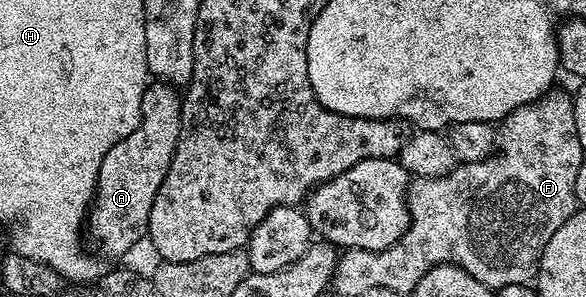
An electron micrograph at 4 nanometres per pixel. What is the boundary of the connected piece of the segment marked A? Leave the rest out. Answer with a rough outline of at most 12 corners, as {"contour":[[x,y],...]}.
{"contour":[[148,82],[138,129],[101,161],[89,235],[144,242],[173,161],[181,95]]}

